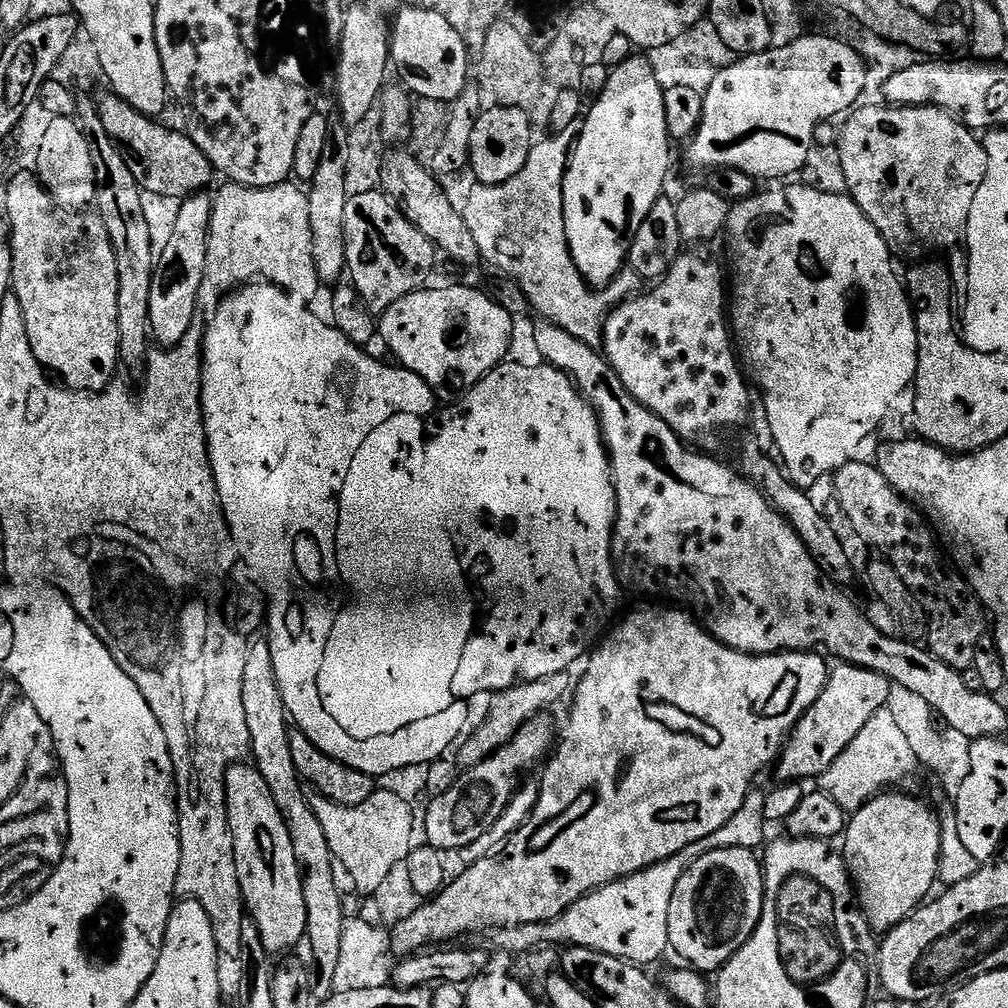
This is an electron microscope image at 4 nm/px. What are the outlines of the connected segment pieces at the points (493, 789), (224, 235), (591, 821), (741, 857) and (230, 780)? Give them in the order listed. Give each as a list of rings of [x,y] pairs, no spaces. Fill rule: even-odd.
[[[541,714],[526,721],[509,744],[499,748],[490,758],[478,762],[478,766],[463,769],[454,786],[429,803],[428,813],[424,816],[424,832],[428,835],[426,840],[429,845],[439,850],[462,850],[474,842],[474,838],[482,838],[482,834],[486,834],[486,830],[502,818],[506,806],[527,777],[524,775],[553,751],[554,728],[552,732],[548,718]]]
[[[231,182],[225,185],[214,196],[203,291],[220,298],[260,277],[297,298],[309,298],[321,290],[311,253],[307,191],[292,182],[275,184],[272,188],[247,188],[245,184]]]
[[[680,606],[660,607],[664,608],[640,608],[637,612],[632,613],[629,611],[627,615],[623,617],[621,625],[611,629],[611,631],[607,633],[606,639],[603,641],[605,644],[602,645],[603,643],[601,643],[599,647],[587,657],[586,665],[588,664],[588,669],[585,670],[584,677],[582,677],[581,680],[577,679],[574,684],[574,697],[576,696],[576,701],[573,702],[572,709],[568,712],[568,721],[565,722],[564,729],[562,729],[561,732],[559,729],[558,743],[555,745],[554,751],[547,761],[547,764],[549,763],[548,769],[545,770],[544,777],[542,777],[541,780],[538,780],[536,805],[530,814],[530,818],[513,836],[509,836],[508,839],[504,841],[499,851],[490,856],[483,856],[481,860],[471,861],[471,863],[467,865],[469,868],[466,869],[457,880],[449,879],[439,893],[431,897],[427,902],[421,903],[413,913],[405,915],[403,918],[395,921],[397,922],[396,929],[391,929],[390,939],[391,951],[395,953],[397,957],[409,957],[419,953],[421,950],[427,949],[429,946],[439,945],[441,943],[439,940],[450,940],[446,942],[452,942],[455,941],[452,940],[455,936],[464,936],[467,932],[480,932],[483,928],[497,928],[497,930],[503,930],[505,928],[516,928],[519,924],[546,924],[549,920],[557,920],[557,918],[560,917],[571,904],[578,902],[583,896],[588,895],[589,892],[593,892],[596,888],[606,886],[615,880],[624,880],[627,876],[633,876],[635,872],[640,872],[642,869],[654,866],[666,858],[676,856],[682,850],[686,850],[686,846],[690,846],[694,842],[698,842],[702,838],[714,834],[714,830],[722,830],[722,826],[726,826],[726,822],[730,822],[730,818],[734,818],[734,814],[738,814],[738,810],[744,805],[744,799],[748,797],[749,792],[753,791],[754,784],[752,784],[752,779],[754,779],[768,763],[771,765],[773,761],[779,757],[780,750],[784,747],[785,740],[787,740],[797,722],[804,717],[804,712],[810,710],[810,706],[814,706],[814,702],[818,702],[818,698],[822,694],[822,690],[826,686],[826,682],[830,675],[830,664],[827,664],[829,661],[816,650],[811,652],[778,652],[766,656],[754,656],[750,652],[739,652],[733,648],[727,648],[721,640],[714,639],[714,637],[709,634],[707,627],[705,627],[705,625],[701,623],[691,611],[685,610]]]
[[[719,848],[707,852],[689,864],[674,886],[668,915],[668,943],[671,951],[681,956],[685,965],[701,974],[719,973],[729,958],[754,934],[764,909],[764,866],[751,848]]]
[[[237,762],[226,770],[226,806],[228,807],[228,829],[232,831],[232,841],[234,842],[234,862],[238,866],[238,882],[244,895],[244,907],[247,915],[252,916],[254,922],[258,924],[258,931],[262,936],[262,942],[268,953],[288,952],[296,943],[305,939],[308,931],[308,911],[306,910],[306,898],[304,897],[304,878],[300,875],[300,867],[294,858],[294,845],[290,843],[290,830],[286,830],[286,822],[278,810],[278,802],[274,802],[274,794],[270,794],[270,786],[266,786],[266,778],[251,763]]]

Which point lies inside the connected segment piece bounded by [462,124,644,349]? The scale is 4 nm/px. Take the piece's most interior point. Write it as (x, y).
(518, 224)

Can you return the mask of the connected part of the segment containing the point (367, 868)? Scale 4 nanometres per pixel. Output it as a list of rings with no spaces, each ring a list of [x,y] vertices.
[[[378,790],[366,802],[362,802],[353,808],[344,808],[341,804],[335,804],[333,800],[327,800],[319,794],[311,797],[312,809],[318,814],[318,822],[322,822],[322,830],[326,830],[326,842],[330,846],[333,857],[344,864],[350,877],[357,884],[359,895],[368,894],[374,896],[384,879],[390,874],[394,866],[405,862],[409,852],[414,847],[412,841],[412,809],[413,805],[398,798],[397,794]]]

